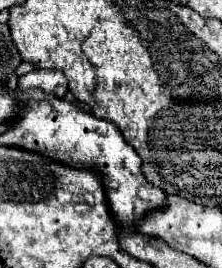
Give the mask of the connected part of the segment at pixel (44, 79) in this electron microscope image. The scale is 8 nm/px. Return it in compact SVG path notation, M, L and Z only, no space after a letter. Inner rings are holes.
M31 71L19 79L19 93L41 89L45 93L53 93L55 97L63 97L67 93L67 79L59 71Z

